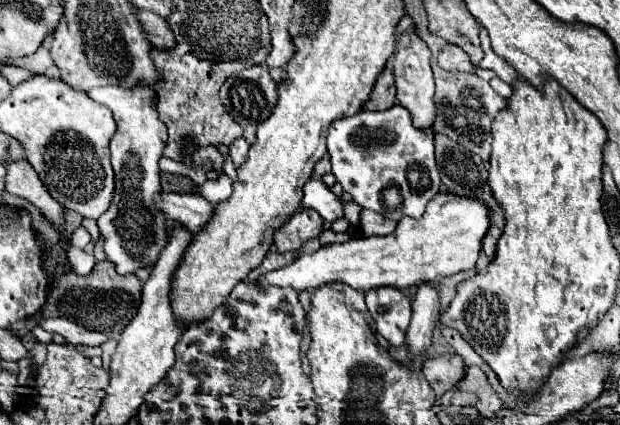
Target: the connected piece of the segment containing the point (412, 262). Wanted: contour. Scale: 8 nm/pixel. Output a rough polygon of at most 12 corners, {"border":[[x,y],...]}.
{"border":[[438,194],[390,236],[300,254],[256,284],[404,290],[474,268],[484,202]]}

